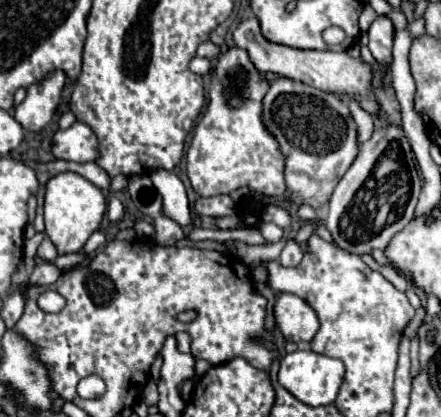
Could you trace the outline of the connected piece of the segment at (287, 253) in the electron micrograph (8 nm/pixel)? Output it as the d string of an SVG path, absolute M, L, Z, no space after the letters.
M288 239L286 241L286 245L284 245L284 249L282 249L282 255L280 255L280 263L284 265L284 267L292 267L292 265L298 265L300 261L302 261L302 249L300 249L300 245L294 241L294 239Z

